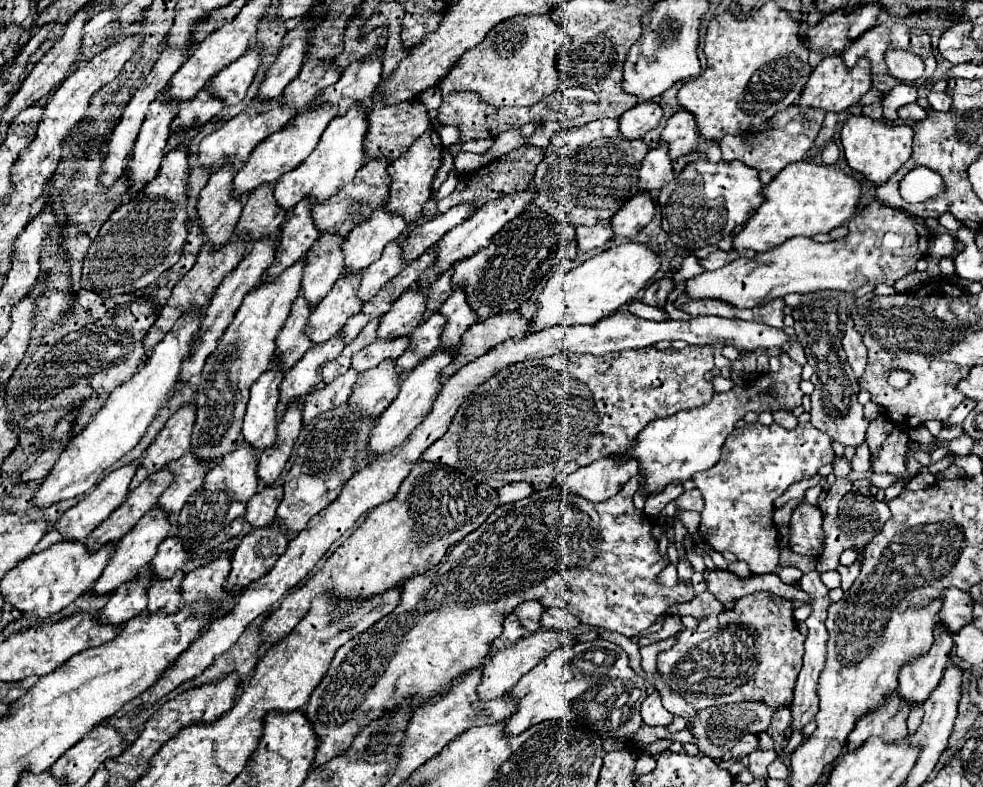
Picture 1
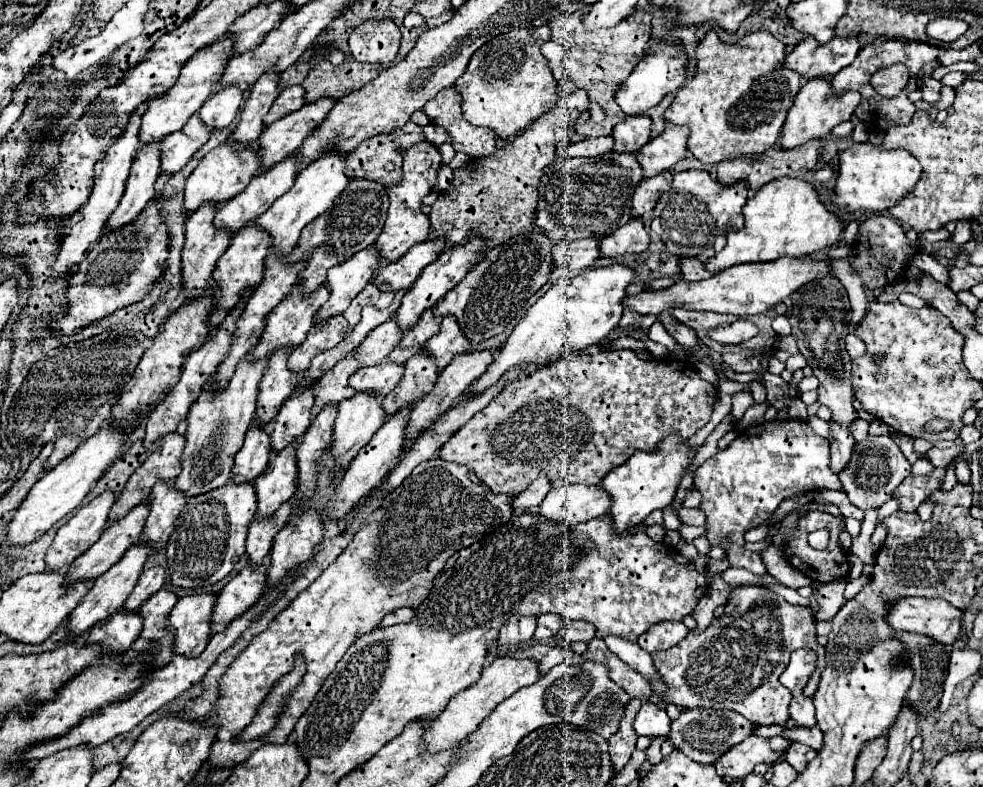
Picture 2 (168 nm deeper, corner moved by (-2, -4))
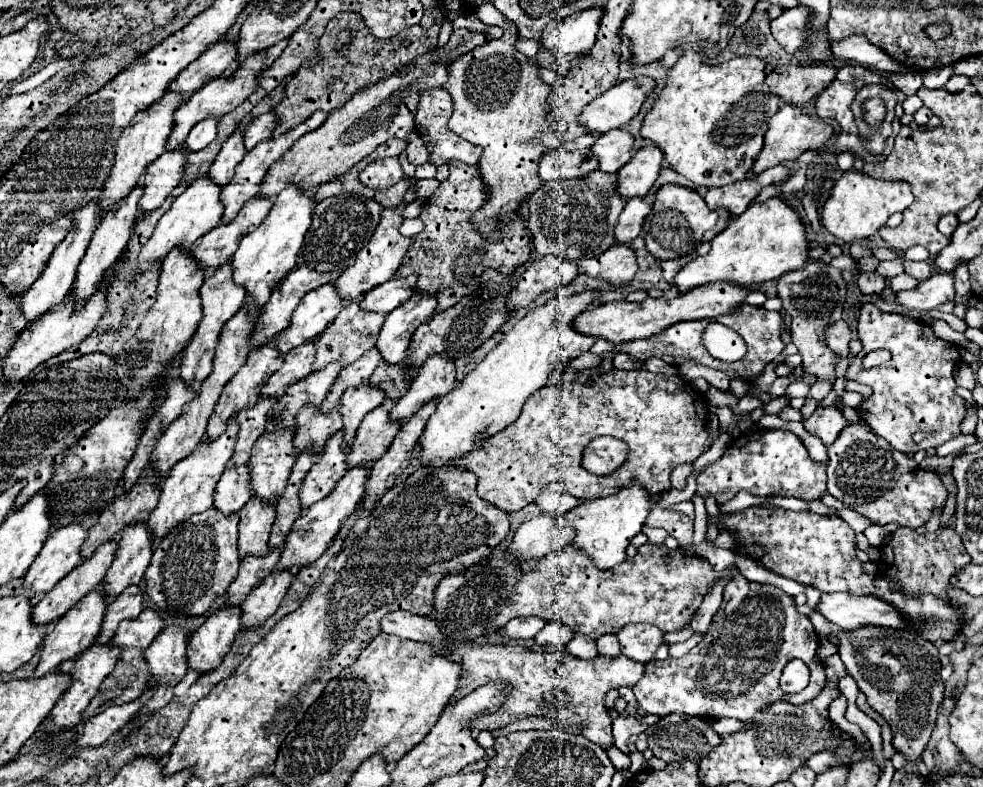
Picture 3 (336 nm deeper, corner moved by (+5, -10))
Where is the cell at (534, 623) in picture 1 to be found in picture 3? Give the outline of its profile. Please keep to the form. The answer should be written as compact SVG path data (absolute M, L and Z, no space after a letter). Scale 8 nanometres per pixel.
M546 622L546 626L534 636L536 644L538 646L546 646L546 644L552 644L552 646L566 646L568 640L572 640L574 632L566 626L566 624L560 624L560 622Z

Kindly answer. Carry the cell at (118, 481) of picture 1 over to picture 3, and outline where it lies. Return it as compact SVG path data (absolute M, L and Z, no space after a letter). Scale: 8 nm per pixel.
M70 524L54 530L24 574L24 588L42 594L50 592L58 580L62 580L78 566L80 546L86 536L88 530L84 530L80 524Z

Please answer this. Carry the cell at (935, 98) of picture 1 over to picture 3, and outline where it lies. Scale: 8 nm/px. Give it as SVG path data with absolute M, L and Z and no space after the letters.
M896 72L896 74L890 74L888 80L892 82L894 88L902 90L906 96L916 94L916 90L922 86L922 76L920 76L920 74L910 74L910 72Z

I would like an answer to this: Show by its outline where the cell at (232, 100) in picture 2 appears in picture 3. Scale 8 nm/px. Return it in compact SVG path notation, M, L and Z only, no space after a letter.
M212 116L198 122L186 138L186 150L188 152L198 152L198 150L206 148L212 140L216 140L216 128L218 128L218 120L212 118Z

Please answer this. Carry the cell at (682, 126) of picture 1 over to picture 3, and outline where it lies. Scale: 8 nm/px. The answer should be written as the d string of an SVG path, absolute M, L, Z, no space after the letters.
M648 144L640 148L630 158L630 162L618 170L620 196L624 196L626 200L636 198L636 196L646 196L658 178L662 160L664 160L664 154L656 146Z

